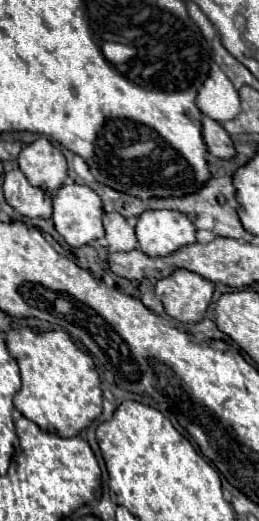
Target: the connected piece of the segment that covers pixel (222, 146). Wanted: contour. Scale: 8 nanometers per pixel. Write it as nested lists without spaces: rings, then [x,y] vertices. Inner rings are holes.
[[[203,115],[201,127],[203,127],[203,141],[205,141],[205,145],[207,145],[207,151],[209,151],[213,157],[229,159],[229,157],[235,155],[233,143],[231,143],[227,131],[225,131],[217,121],[211,121],[207,115]]]

